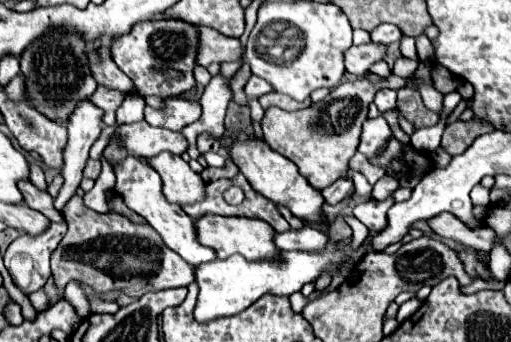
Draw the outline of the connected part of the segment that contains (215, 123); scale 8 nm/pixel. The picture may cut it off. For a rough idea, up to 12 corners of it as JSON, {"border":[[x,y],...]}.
{"border":[[211,76],[199,96],[201,118],[181,130],[193,160],[199,132],[215,138],[225,131],[225,110],[233,92],[229,78]]}

